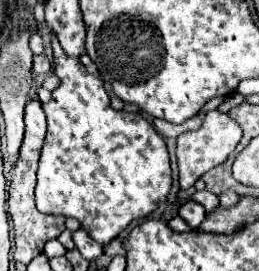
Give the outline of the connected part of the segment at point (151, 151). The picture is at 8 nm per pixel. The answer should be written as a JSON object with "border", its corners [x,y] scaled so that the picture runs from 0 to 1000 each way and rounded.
{"border":[[[201,118],[201,192],[208,192],[208,273],[232,288],[232,317],[201,339],[201,369],[170,384],[185,435],[185,494],[154,568],[147,613],[147,686],[139,686],[139,768],[170,790],[239,790],[293,804],[355,886],[409,908],[425,886],[456,878],[486,834],[517,812],[579,797],[641,723],[664,686],[649,546],[595,465],[510,413],[448,413],[425,391],[425,362],[394,317],[394,295],[355,280],[293,214],[263,214]]]}

